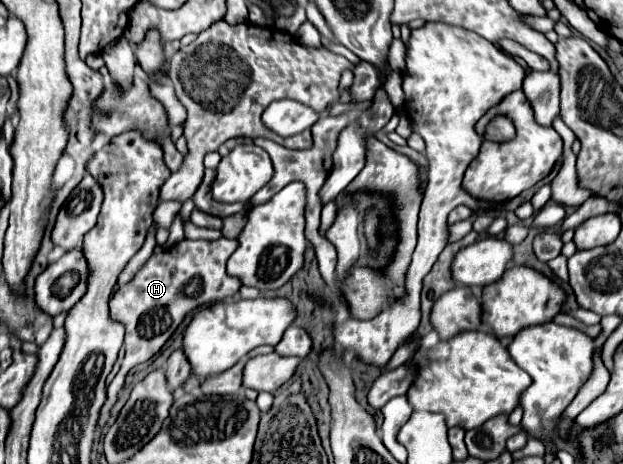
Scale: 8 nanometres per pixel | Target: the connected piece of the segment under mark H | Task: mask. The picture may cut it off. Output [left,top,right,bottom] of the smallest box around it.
[109,237,241,375]

